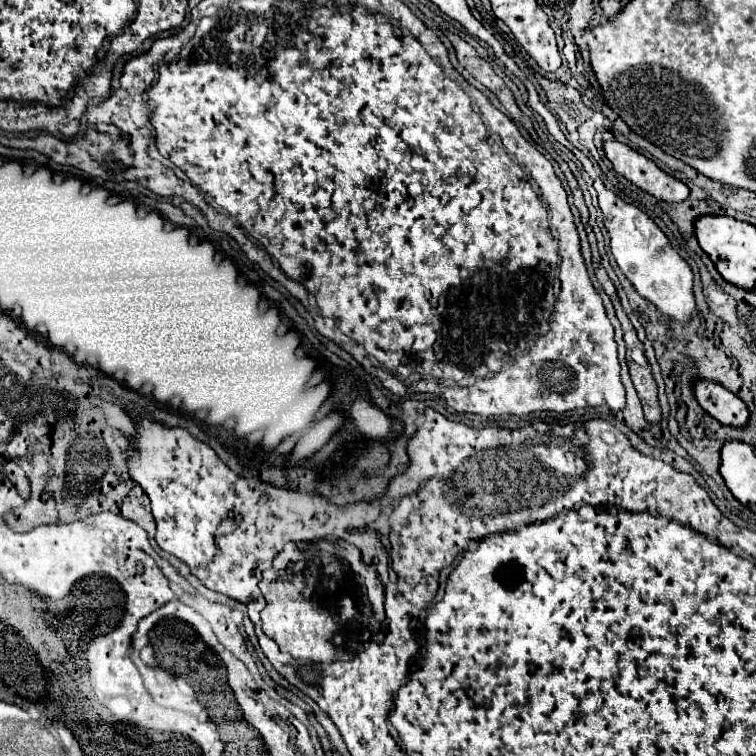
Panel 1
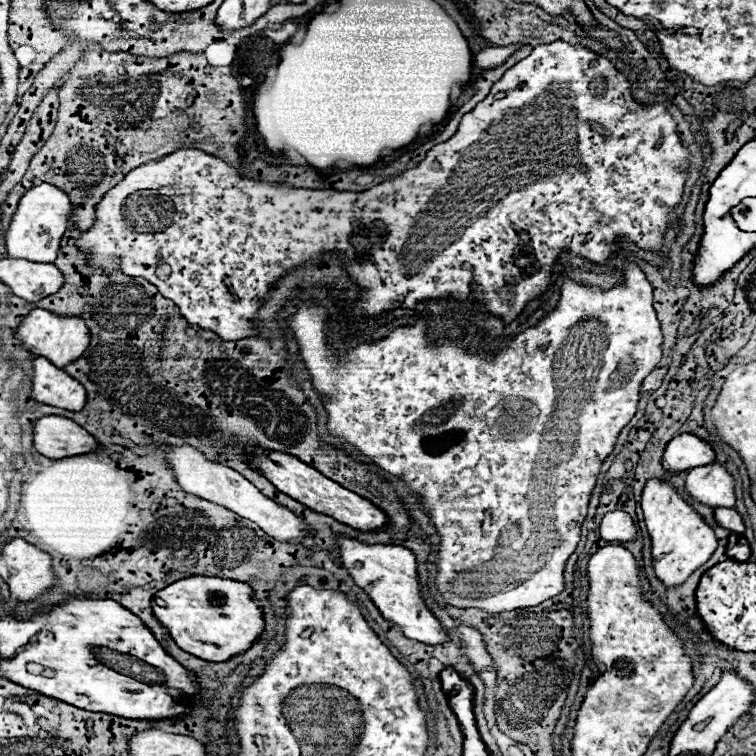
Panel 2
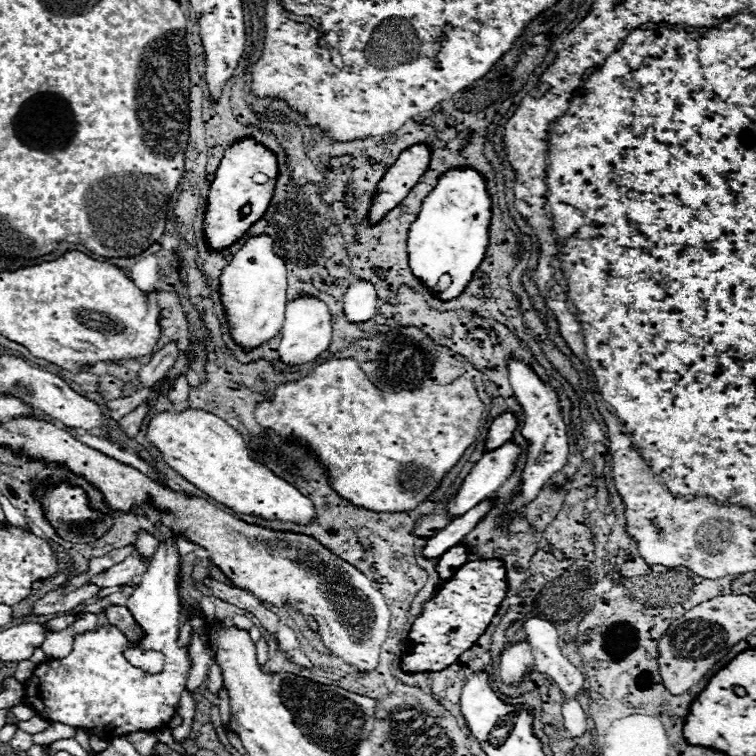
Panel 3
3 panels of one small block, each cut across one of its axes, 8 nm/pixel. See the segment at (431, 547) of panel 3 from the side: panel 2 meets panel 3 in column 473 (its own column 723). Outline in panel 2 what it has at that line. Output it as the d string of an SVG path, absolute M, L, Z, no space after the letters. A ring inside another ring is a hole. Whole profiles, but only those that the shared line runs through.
M716 508L714 518L720 524L720 528L734 532L734 534L744 534L744 522L734 508Z

